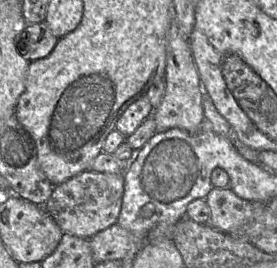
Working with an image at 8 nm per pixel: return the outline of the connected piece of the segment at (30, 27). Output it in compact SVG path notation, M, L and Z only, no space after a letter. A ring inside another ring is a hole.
M44 22L28 24L18 42L18 51L30 62L47 57L56 46L57 38Z

